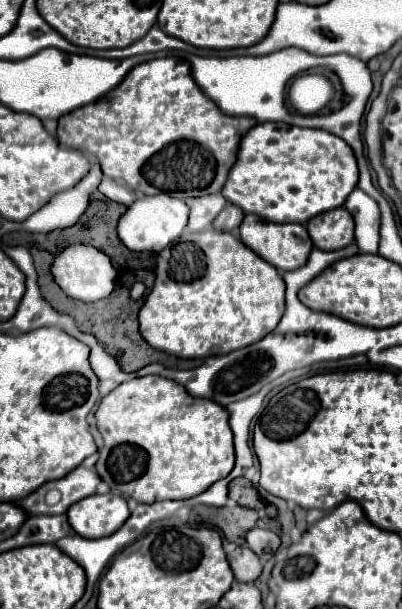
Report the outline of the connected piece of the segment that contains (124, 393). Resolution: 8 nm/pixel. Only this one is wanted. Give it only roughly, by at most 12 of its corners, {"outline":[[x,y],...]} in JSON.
{"outline":[[147,375],[103,397],[95,465],[139,503],[233,469],[227,409]]}

